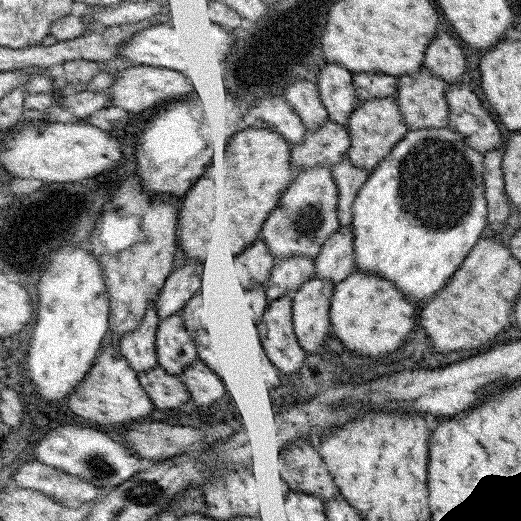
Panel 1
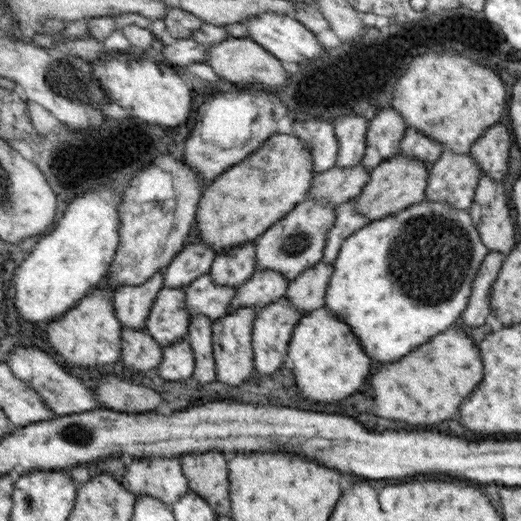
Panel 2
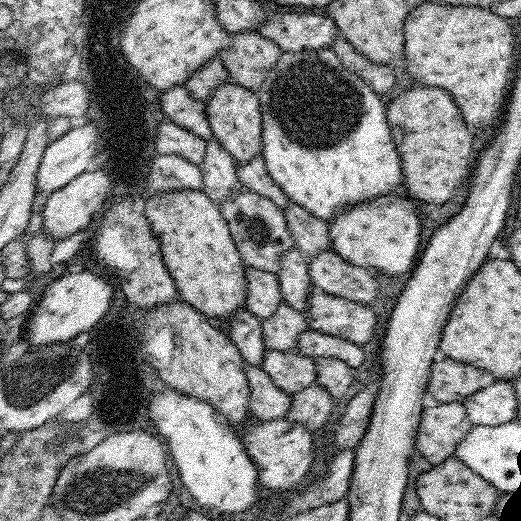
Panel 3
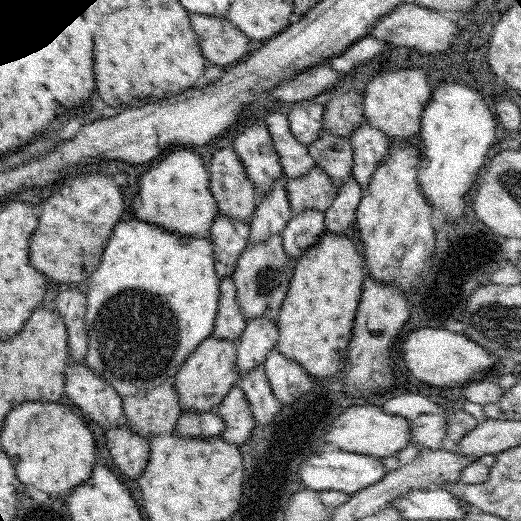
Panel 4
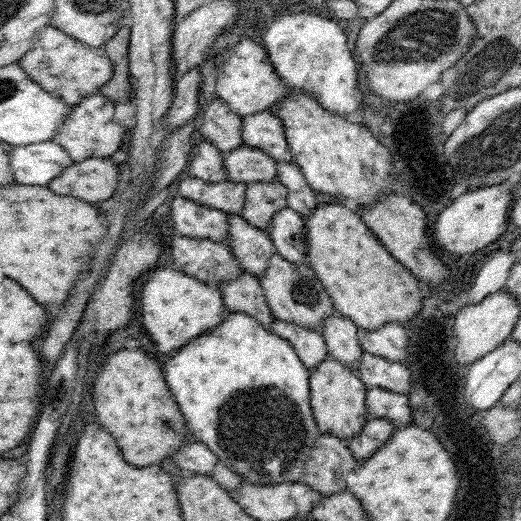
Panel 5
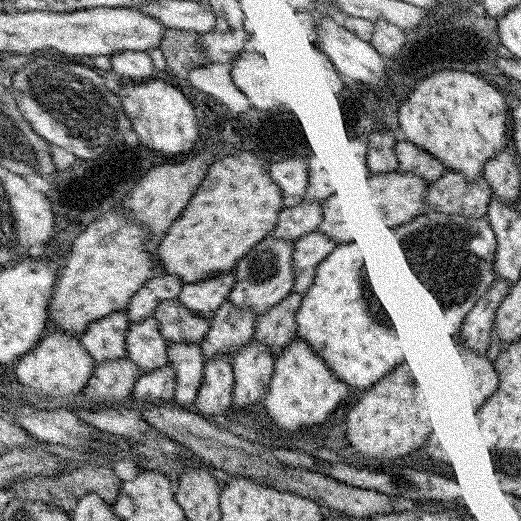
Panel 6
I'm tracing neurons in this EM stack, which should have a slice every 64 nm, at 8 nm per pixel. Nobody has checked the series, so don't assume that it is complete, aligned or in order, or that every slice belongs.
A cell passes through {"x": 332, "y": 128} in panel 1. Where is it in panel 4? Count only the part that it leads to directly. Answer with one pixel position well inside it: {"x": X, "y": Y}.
{"x": 256, "y": 340}

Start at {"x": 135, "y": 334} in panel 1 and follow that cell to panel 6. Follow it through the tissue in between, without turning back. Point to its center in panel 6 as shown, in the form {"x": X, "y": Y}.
{"x": 107, "y": 338}

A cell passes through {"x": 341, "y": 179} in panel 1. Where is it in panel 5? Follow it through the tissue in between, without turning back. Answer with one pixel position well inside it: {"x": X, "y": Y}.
{"x": 309, "y": 345}

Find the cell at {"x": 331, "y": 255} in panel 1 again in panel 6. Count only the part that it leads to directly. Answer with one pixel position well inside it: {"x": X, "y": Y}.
{"x": 280, "y": 327}

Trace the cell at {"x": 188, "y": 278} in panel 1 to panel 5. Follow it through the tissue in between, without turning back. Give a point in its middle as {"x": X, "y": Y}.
{"x": 299, "y": 201}

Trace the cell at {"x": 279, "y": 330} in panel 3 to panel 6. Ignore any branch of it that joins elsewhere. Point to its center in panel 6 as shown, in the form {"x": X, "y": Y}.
{"x": 183, "y": 325}

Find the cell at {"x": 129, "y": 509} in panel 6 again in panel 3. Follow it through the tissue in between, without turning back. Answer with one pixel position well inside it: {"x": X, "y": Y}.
{"x": 442, "y": 427}

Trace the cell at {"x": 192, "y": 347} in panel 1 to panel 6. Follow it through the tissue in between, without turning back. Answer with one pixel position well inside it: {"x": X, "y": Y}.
{"x": 149, "y": 346}

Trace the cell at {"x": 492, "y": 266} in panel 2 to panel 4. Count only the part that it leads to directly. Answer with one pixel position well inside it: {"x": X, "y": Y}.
{"x": 71, "y": 304}

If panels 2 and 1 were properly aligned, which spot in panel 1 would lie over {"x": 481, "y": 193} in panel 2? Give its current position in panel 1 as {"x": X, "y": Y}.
{"x": 453, "y": 110}

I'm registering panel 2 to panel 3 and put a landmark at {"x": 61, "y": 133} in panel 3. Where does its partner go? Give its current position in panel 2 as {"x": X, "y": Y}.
{"x": 319, "y": 31}

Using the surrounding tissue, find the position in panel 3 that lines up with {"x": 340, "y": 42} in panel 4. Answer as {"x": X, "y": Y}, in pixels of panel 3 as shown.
{"x": 367, "y": 463}

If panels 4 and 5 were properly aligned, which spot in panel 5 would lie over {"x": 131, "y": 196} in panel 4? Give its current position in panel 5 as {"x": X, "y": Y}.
{"x": 156, "y": 349}

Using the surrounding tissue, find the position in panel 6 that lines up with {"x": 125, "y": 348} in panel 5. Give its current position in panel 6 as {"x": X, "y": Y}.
{"x": 350, "y": 427}

